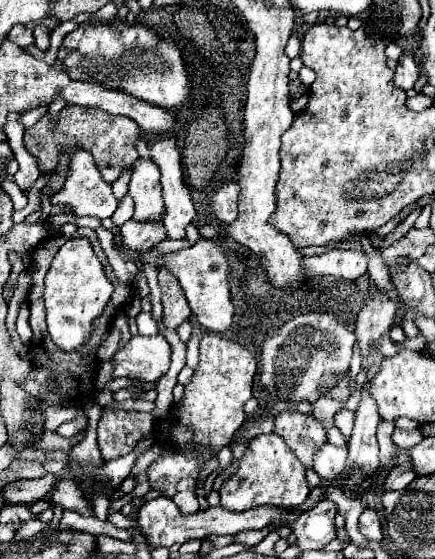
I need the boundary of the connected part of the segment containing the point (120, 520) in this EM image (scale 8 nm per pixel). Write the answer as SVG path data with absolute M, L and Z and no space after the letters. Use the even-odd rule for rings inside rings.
M110 512L106 518L110 524L114 524L116 528L135 528L143 536L138 526L137 520L130 520L128 516L124 516L122 512Z

